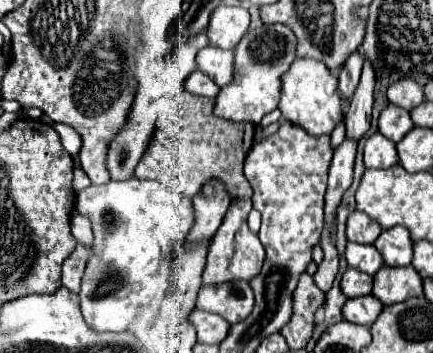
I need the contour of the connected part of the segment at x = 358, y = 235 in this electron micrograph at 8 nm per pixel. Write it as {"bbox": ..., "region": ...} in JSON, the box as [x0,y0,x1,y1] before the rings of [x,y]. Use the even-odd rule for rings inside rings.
{"bbox":[347,210,381,244],"region":[[[359,210],[351,212],[349,214],[349,220],[347,220],[347,238],[351,242],[357,242],[357,244],[373,244],[377,240],[377,236],[381,234],[381,226]]]}

